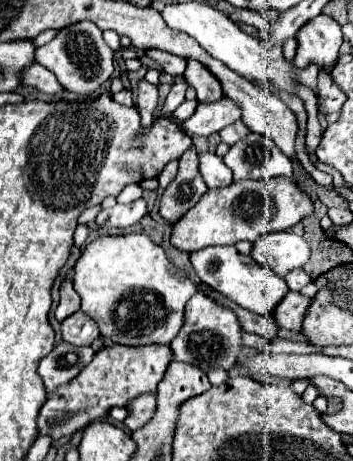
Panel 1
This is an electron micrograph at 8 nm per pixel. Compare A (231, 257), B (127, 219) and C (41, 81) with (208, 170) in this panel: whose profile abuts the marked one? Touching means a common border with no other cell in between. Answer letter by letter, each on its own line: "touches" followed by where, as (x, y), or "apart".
A: apart
B: apart
C: apart

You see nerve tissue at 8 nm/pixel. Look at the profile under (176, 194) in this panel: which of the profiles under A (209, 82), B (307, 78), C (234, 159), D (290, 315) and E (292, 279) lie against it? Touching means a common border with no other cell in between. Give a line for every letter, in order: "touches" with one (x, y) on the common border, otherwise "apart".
A: apart
B: apart
C: apart
D: apart
E: apart

